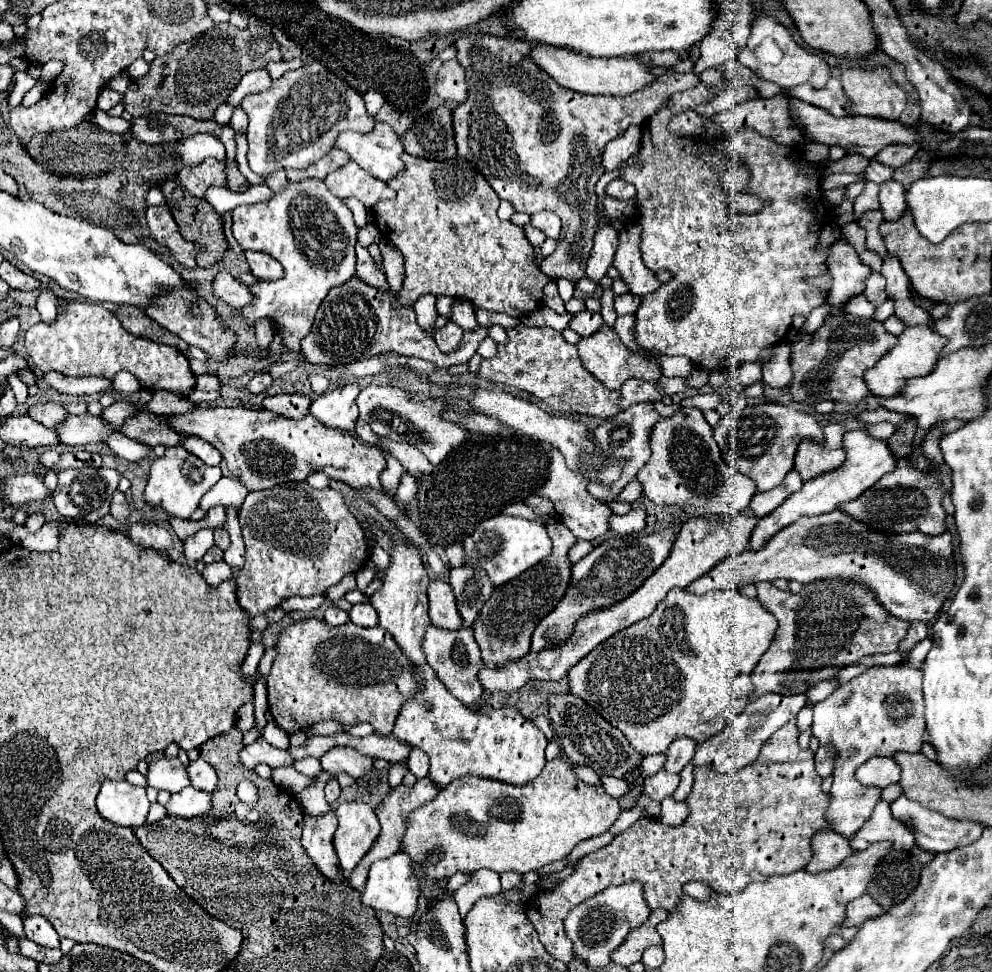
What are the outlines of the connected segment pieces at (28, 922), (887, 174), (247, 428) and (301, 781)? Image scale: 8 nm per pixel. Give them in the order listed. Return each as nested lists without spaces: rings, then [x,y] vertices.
[[[27,916],[23,920],[23,926],[25,926],[25,936],[29,940],[33,940],[41,946],[47,946],[47,948],[59,948],[59,936],[47,918]]]
[[[871,160],[869,166],[867,166],[867,170],[865,170],[867,180],[871,180],[871,182],[875,182],[875,184],[883,184],[885,180],[891,180],[893,172],[895,172],[893,168],[889,168],[889,166],[881,166],[881,164],[875,162],[875,160]]]
[[[197,406],[187,414],[171,414],[169,426],[183,436],[199,436],[211,442],[225,458],[229,472],[247,490],[273,488],[287,480],[305,480],[313,472],[323,472],[333,480],[345,482],[355,490],[373,488],[387,494],[395,504],[395,494],[385,492],[379,474],[385,470],[385,456],[379,448],[363,442],[355,432],[329,428],[313,418],[311,412],[301,420],[277,416],[269,410]]]
[[[275,768],[271,780],[273,780],[277,786],[289,790],[291,794],[301,792],[305,786],[311,784],[311,778],[299,774],[295,768],[293,768],[293,770],[291,770],[291,768]]]

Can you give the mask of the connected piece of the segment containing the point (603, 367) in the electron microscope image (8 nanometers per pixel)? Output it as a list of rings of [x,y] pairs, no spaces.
[[[605,324],[589,338],[581,338],[581,342],[577,344],[577,350],[579,350],[579,358],[583,362],[583,368],[589,370],[599,382],[603,382],[611,390],[619,390],[621,384],[629,378],[641,378],[641,380],[653,382],[661,376],[661,366],[655,360],[647,360],[639,354],[629,352],[623,346],[623,342],[619,340],[619,336],[615,334],[615,330],[605,326]]]

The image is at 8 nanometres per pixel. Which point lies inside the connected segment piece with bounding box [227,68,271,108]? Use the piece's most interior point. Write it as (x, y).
(258, 80)

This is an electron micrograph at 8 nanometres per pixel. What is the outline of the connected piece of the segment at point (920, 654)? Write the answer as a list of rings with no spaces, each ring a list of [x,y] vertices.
[[[925,638],[921,642],[917,642],[917,646],[911,650],[907,655],[907,660],[902,662],[899,666],[911,666],[912,668],[921,668],[923,665],[923,660],[929,652],[929,648],[933,646],[933,640],[931,638]]]

